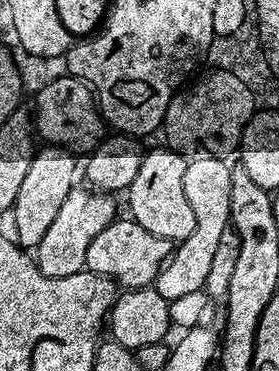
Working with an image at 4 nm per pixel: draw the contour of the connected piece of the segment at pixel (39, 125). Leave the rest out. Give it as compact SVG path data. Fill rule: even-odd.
M63 75L55 81L50 81L38 93L38 98L34 101L34 109L32 108L32 120L37 136L42 137L43 142L49 143L51 146L59 149L69 149L75 155L89 155L93 153L94 148L102 144L104 140L104 132L102 133L102 125L104 126L104 118L96 104L94 90L90 88L86 82L81 81L79 77L71 77Z

